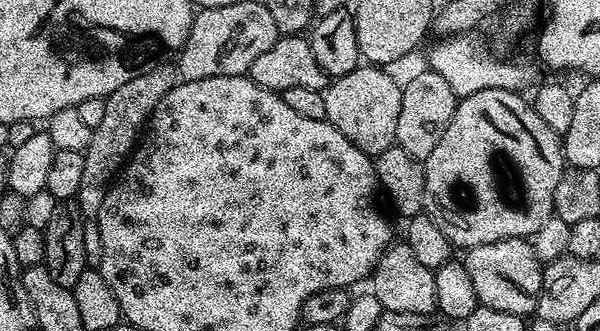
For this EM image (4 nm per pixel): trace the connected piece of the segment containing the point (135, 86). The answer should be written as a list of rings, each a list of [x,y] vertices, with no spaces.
[[[163,63],[144,75],[136,75],[136,79],[128,79],[124,87],[116,87],[116,91],[112,91],[106,98],[104,120],[100,122],[100,127],[94,129],[92,143],[86,148],[84,180],[80,182],[80,191],[76,198],[78,208],[86,219],[97,218],[108,186],[134,152],[144,126],[154,114],[154,108],[160,103],[160,99],[164,99],[164,95],[168,95],[168,91],[172,91],[175,83],[175,66]]]

